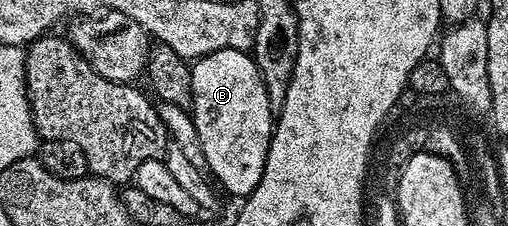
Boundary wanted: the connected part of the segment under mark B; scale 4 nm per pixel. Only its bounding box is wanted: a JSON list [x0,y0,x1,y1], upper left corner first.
[189,49,273,199]

